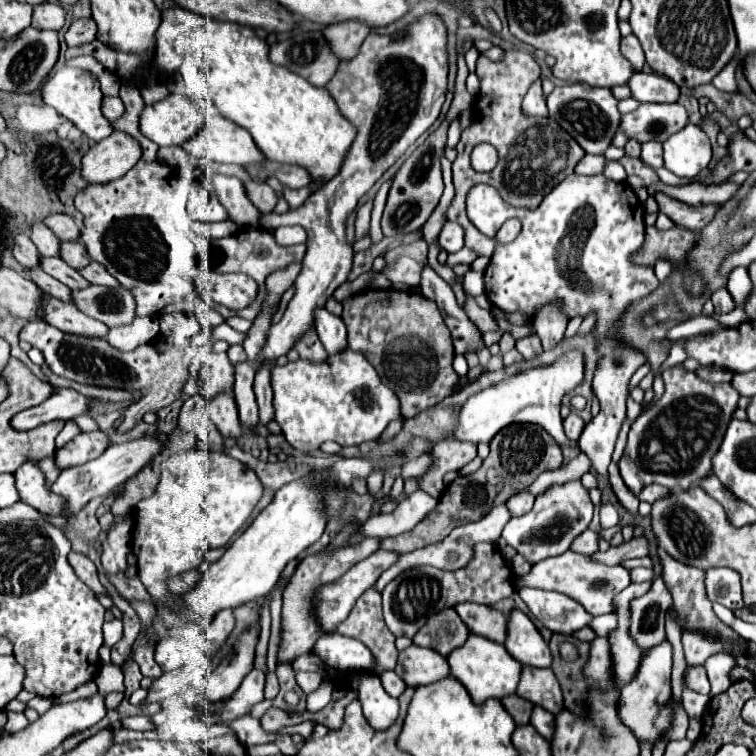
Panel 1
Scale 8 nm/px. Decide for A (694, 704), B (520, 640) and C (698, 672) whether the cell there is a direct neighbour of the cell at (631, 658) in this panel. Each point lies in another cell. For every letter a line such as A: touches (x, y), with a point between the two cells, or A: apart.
A: apart
B: apart
C: apart

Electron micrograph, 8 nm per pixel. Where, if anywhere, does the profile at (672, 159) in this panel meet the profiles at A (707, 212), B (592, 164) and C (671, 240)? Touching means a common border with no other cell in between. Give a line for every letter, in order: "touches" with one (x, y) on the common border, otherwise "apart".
A: apart
B: apart
C: apart

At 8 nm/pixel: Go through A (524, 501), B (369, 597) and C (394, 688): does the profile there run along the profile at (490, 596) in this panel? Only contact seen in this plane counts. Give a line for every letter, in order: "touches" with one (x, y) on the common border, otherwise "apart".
A: apart
B: touches (383, 618)
C: apart

